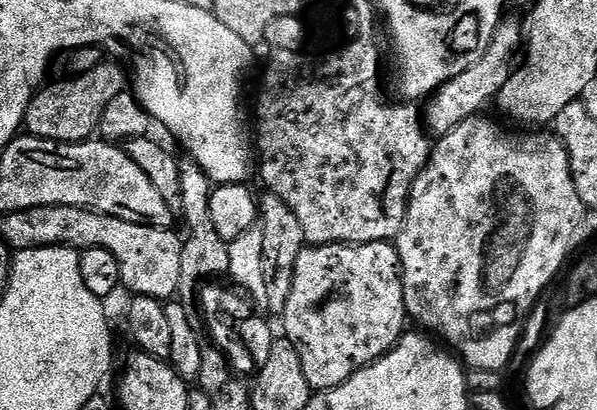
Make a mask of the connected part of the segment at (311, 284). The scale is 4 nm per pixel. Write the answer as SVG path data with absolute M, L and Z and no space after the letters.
M387 241L303 247L294 270L292 297L280 323L286 326L285 338L300 353L304 377L315 392L338 387L369 363L383 359L408 324L397 246Z

